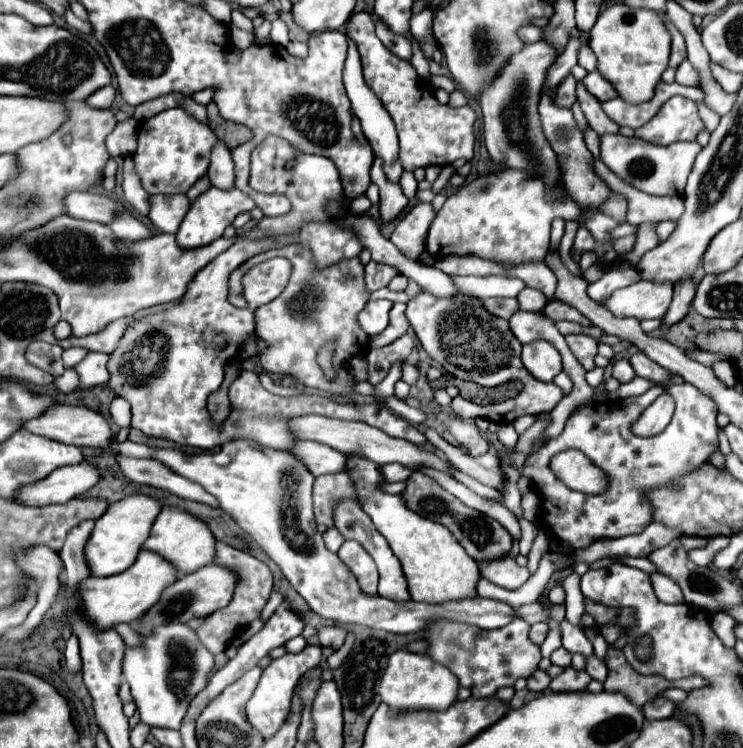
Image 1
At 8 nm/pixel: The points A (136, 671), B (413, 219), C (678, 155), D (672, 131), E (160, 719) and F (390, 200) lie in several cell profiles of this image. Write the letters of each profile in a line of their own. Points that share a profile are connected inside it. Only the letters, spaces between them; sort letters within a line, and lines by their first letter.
A E
B
C
D
F

